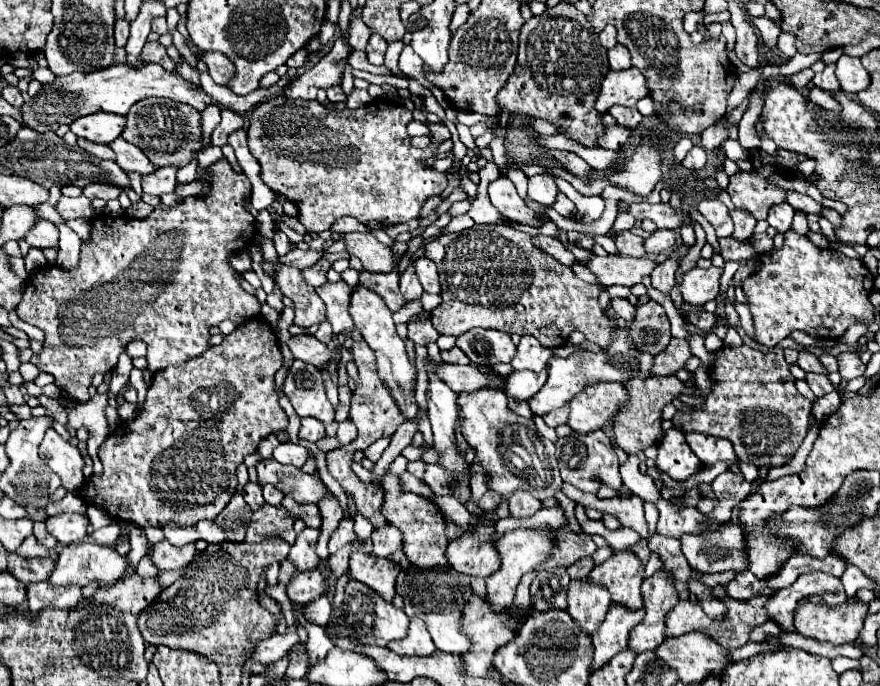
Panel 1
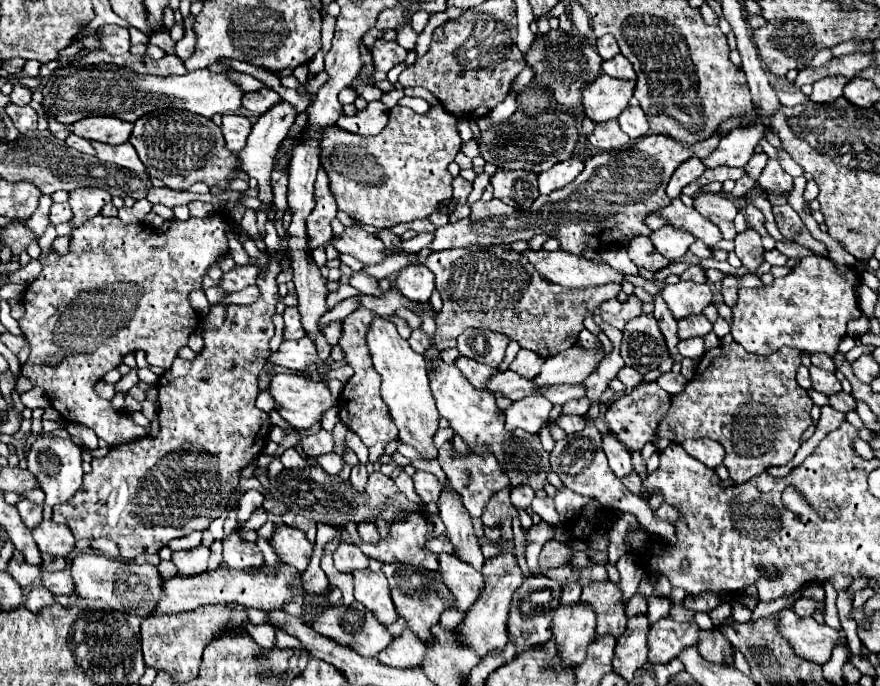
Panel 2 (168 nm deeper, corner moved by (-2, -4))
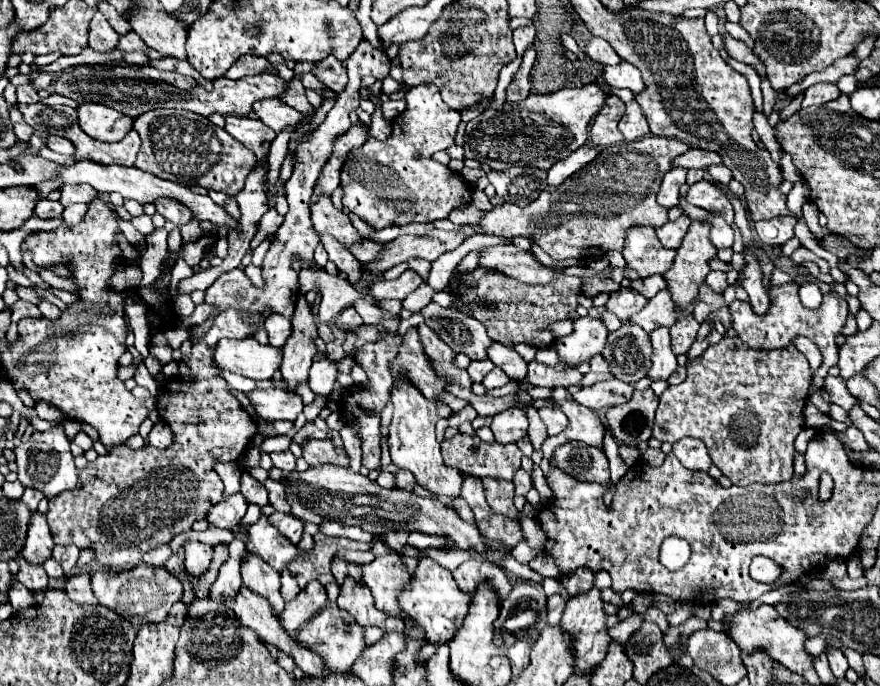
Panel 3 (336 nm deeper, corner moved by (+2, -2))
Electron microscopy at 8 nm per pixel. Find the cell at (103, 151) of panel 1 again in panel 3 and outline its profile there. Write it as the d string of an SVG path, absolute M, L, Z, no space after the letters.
M50 135L46 145L48 145L52 151L56 151L56 153L62 153L62 155L74 155L74 147L72 147L72 143L70 143L66 137Z

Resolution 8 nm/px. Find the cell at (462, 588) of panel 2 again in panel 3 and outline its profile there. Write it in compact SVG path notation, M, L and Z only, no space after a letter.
M430 557L420 559L418 569L412 573L412 583L406 587L406 591L398 599L400 599L400 607L422 629L426 629L426 641L434 641L434 643L446 643L456 633L456 629L462 625L462 619L466 617L466 611L470 605L468 593L464 593L456 585L452 573Z

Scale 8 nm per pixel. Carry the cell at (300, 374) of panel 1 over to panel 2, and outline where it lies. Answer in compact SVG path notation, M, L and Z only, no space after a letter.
M280 373L272 377L270 383L270 395L274 399L274 409L296 429L310 429L314 423L318 423L324 415L326 409L336 405L336 397L330 393L326 381L308 381L304 377L298 375L290 375L290 373Z

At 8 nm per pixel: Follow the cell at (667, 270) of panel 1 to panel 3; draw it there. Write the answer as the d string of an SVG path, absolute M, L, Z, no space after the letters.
M668 327L654 329L650 333L652 337L652 367L648 371L648 377L652 381L656 379L668 379L670 373L676 369L676 353L672 353L670 343L670 331Z

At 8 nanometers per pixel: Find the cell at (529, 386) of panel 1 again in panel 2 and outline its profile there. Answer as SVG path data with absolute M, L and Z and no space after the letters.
M580 343L562 351L560 355L552 355L544 361L542 373L534 379L536 385L576 385L582 383L588 375L592 375L600 361L606 357L606 351L600 349L584 349Z

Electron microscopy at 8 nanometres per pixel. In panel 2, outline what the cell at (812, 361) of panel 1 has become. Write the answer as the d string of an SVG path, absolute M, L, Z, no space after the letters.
M810 367L810 377L812 377L814 389L820 391L820 393L834 395L834 393L840 393L842 391L840 381L830 371L824 371L824 369L818 369L818 367Z

